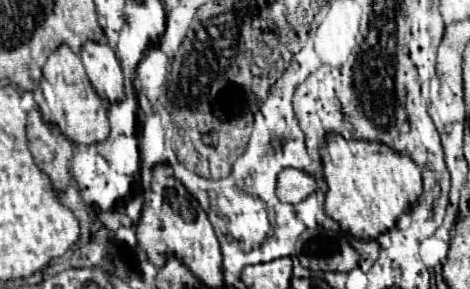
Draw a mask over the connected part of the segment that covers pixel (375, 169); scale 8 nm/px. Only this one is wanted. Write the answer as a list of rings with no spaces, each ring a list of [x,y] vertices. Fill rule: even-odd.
[[[330,132],[324,138],[320,150],[324,178],[328,182],[324,210],[346,232],[362,240],[374,240],[388,232],[398,216],[408,210],[422,192],[422,178],[416,162],[406,154],[392,150],[382,142],[370,140],[346,140],[344,136]]]

